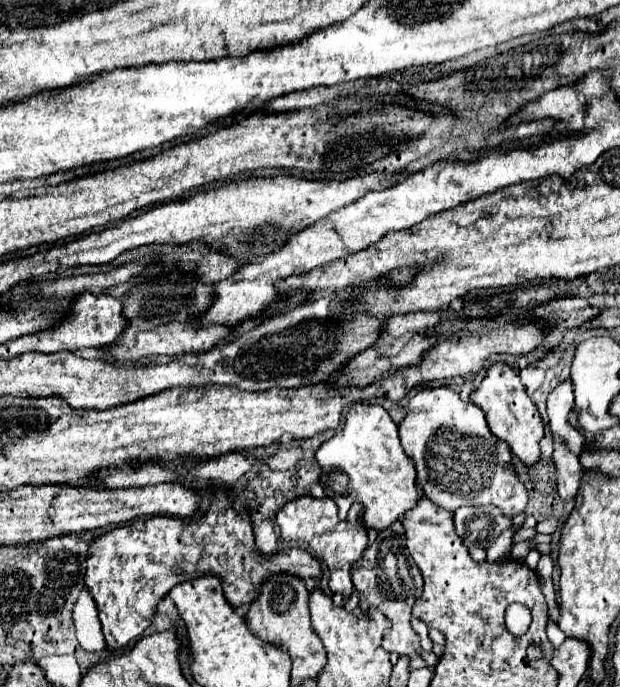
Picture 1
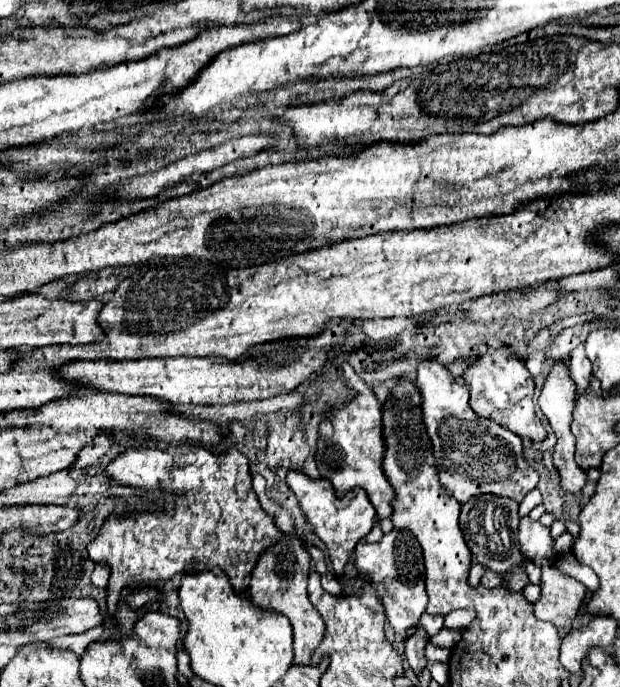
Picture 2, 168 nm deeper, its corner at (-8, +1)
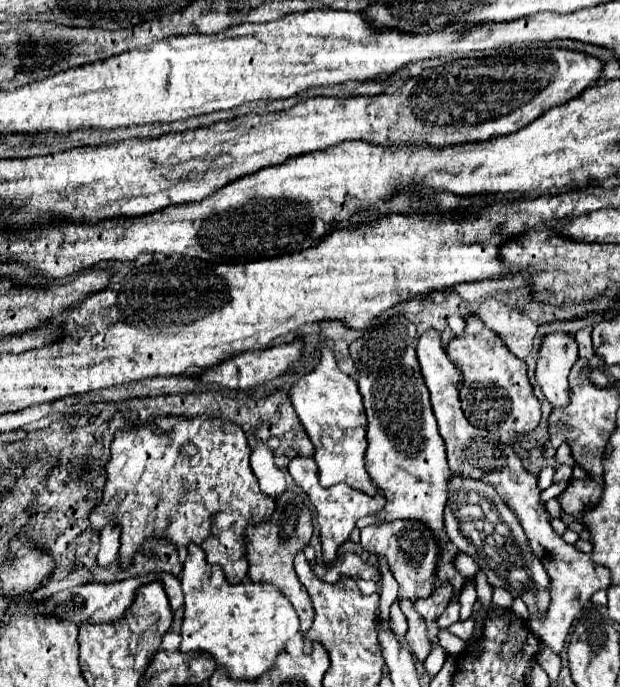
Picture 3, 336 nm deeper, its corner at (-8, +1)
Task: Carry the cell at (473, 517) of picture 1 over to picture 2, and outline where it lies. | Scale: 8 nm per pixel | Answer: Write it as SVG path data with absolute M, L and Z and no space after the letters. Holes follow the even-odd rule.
M482 494L482 496L474 496L474 500L468 500L466 504L462 504L462 512L460 512L460 528L464 534L464 540L474 556L474 562L484 564L488 570L494 570L498 574L506 574L510 572L516 564L526 564L526 574L530 578L532 584L540 584L540 572L542 568L534 566L530 560L524 560L522 556L514 556L518 554L518 502L504 498L504 496L494 496L494 494Z

